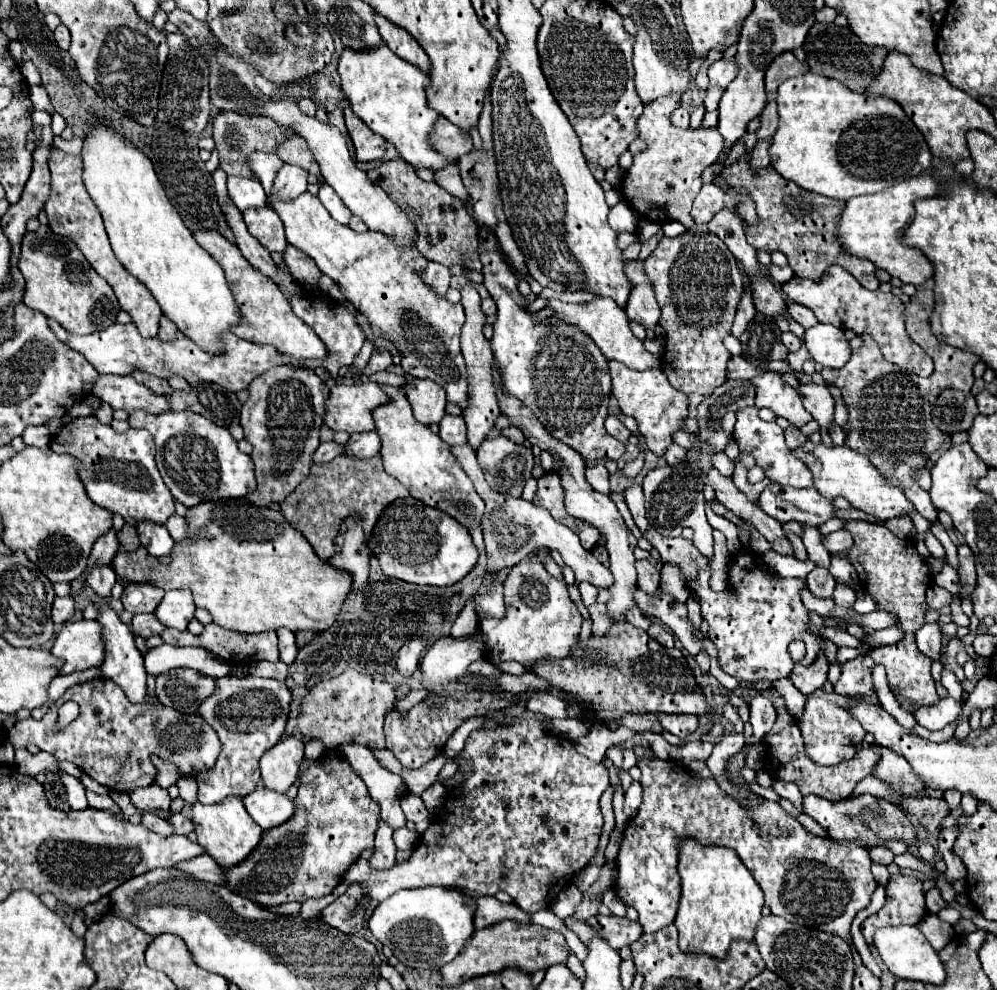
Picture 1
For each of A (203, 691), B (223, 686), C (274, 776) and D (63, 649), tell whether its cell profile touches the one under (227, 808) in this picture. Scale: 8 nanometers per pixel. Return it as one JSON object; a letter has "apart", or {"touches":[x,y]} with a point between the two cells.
{"A":"apart","B":{"touches":[221,800]},"C":"apart","D":"apart"}

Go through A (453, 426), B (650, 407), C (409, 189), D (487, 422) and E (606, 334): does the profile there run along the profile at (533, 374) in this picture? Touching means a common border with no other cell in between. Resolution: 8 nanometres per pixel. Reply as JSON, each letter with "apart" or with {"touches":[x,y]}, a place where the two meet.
{"A":"apart","B":{"touches":[610,376]},"C":{"touches":[479,251]},"D":{"touches":[492,354]},"E":{"touches":[584,334]}}

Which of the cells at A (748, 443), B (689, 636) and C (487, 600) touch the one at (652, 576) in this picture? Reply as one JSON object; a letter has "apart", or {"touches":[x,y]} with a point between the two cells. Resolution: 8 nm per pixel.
{"A":"apart","B":{"touches":[646,593]},"C":"apart"}

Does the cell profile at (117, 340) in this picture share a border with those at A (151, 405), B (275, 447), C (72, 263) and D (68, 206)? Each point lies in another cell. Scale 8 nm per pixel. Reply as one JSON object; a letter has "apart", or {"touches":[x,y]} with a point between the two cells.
{"A":{"touches":[114,374]},"B":{"touches":[264,372]},"C":{"touches":[91,332]},"D":{"touches":[140,333]}}

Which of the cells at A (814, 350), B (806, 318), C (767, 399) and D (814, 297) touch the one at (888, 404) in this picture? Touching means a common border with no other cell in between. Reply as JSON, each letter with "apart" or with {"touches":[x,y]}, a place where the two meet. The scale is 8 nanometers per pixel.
{"A":{"touches":[842,365]},"B":"apart","C":"apart","D":{"touches":[913,341]}}

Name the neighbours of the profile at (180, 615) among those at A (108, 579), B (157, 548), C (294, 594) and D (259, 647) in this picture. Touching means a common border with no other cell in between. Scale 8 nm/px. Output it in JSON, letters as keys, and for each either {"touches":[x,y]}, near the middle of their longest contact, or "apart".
{"A":"apart","B":"apart","C":{"touches":[184,589]},"D":{"touches":[176,628]}}

